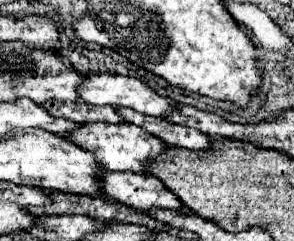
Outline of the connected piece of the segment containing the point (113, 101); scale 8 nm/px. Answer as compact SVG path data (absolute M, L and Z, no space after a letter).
M88 75L84 87L80 87L82 101L92 105L112 105L112 107L132 107L144 115L168 117L176 111L170 97L158 95L144 81L136 77L122 75Z

